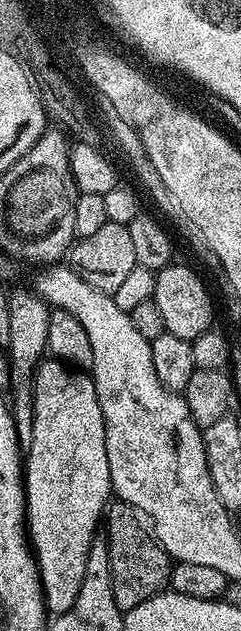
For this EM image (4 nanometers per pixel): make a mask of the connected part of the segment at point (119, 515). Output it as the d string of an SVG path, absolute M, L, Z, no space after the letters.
M120 500L114 501L107 510L107 526L108 522L111 588L115 592L115 604L124 612L143 604L143 600L153 598L169 586L171 559L147 529L146 523L134 507Z

